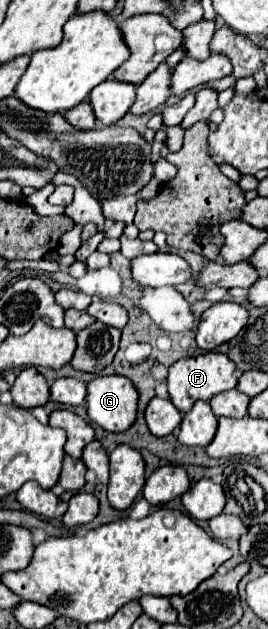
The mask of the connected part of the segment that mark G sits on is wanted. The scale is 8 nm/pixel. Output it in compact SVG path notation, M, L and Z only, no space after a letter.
M101 375L87 385L87 415L93 425L111 433L129 429L137 415L139 393L121 375Z

